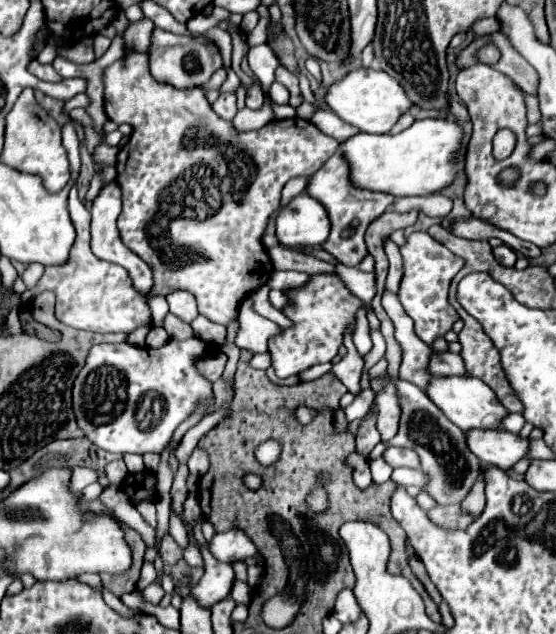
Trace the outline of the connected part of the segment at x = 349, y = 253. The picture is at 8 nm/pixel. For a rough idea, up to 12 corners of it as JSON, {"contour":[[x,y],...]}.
{"contour":[[334,153],[306,191],[328,211],[324,249],[356,267],[366,255],[366,227],[390,209],[394,195],[350,181]]}

